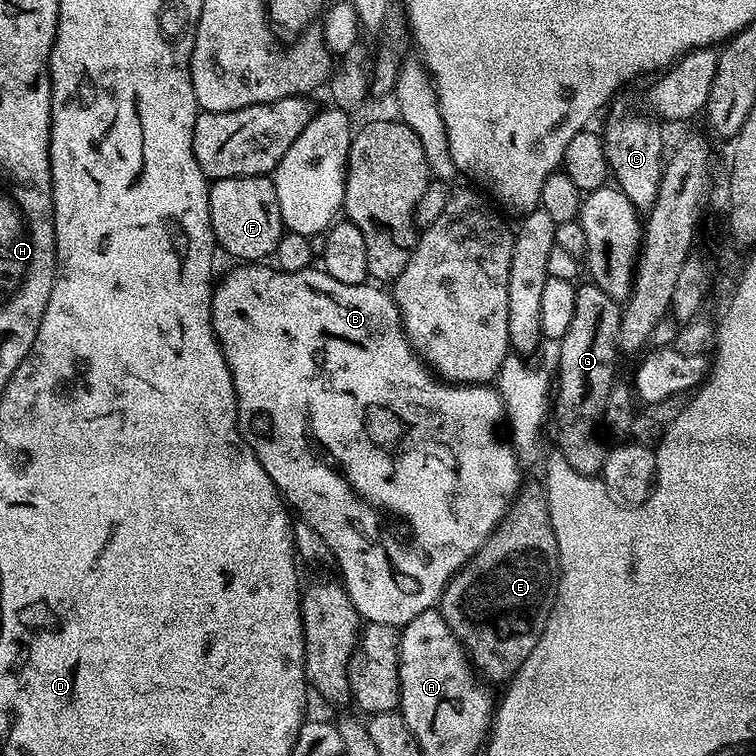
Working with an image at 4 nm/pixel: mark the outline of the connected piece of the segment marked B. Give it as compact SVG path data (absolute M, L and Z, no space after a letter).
M240 262L235 266L237 268L230 269L221 280L219 277L218 283L212 289L212 329L216 335L217 342L220 343L220 348L224 351L226 362L230 366L230 374L234 382L236 401L238 402L238 410L240 411L240 431L244 433L244 440L252 447L252 453L256 455L258 462L266 470L266 474L270 474L274 486L290 505L291 511L299 519L304 520L312 526L322 536L323 541L326 542L326 546L333 552L335 567L340 567L341 577L339 576L339 579L342 581L346 591L348 591L350 602L354 602L354 606L361 617L370 624L406 625L418 614L422 614L428 608L436 608L439 605L440 595L444 593L444 588L452 580L452 575L460 571L468 563L468 559L488 541L488 536L500 525L500 521L504 519L505 512L508 511L509 504L516 499L516 493L522 487L520 464L516 461L515 454L512 453L514 451L513 445L506 442L506 440L504 444L503 438L496 433L499 428L502 428L506 420L504 403L502 402L500 393L496 391L495 387L488 384L454 384L437 376L417 356L412 345L408 343L408 338L404 334L404 325L400 323L400 312L396 309L396 303L393 302L391 295L385 289L383 292L380 289L383 287L377 286L375 283L347 284L346 282L338 282L338 278L330 278L328 272L316 266L303 268L297 272L281 272L264 262Z

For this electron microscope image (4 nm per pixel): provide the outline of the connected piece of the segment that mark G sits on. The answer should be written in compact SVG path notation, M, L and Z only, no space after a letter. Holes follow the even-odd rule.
M582 283L577 287L574 298L574 318L570 330L558 341L560 361L554 372L554 424L560 433L556 440L560 443L559 455L574 470L596 474L601 471L606 453L600 445L600 432L606 410L606 394L610 394L617 379L612 367L618 357L616 335L620 329L621 305L606 294L597 284ZM616 376L616 377L615 377Z

